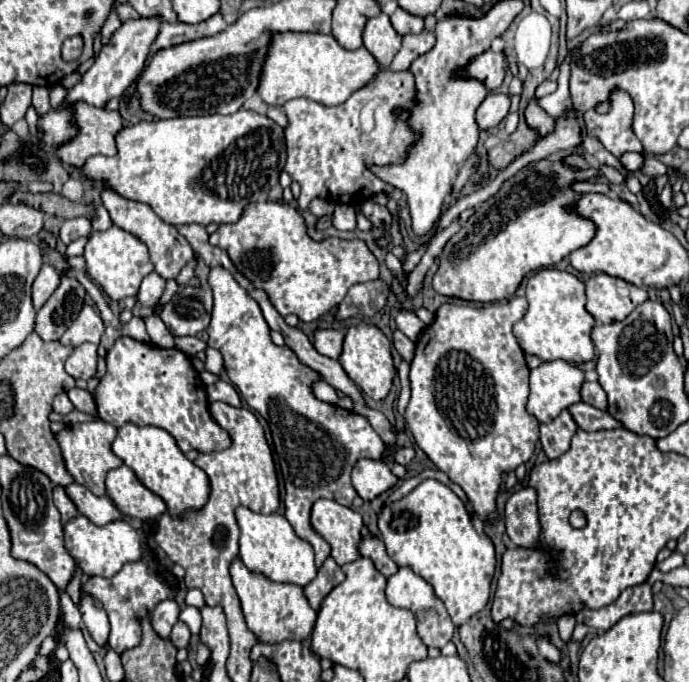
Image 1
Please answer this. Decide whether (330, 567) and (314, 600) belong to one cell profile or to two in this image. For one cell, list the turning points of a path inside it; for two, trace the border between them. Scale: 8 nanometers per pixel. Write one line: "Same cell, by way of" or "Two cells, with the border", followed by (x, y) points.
Same cell, by way of (314, 589)

